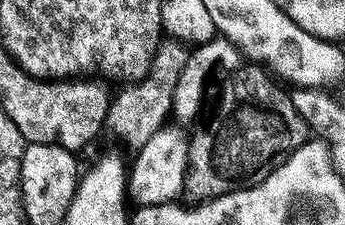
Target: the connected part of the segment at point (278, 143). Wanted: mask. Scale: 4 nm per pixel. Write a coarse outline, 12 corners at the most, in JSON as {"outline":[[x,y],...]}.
{"outline":[[266,68],[226,79],[189,144],[193,205],[265,183],[311,139]]}

